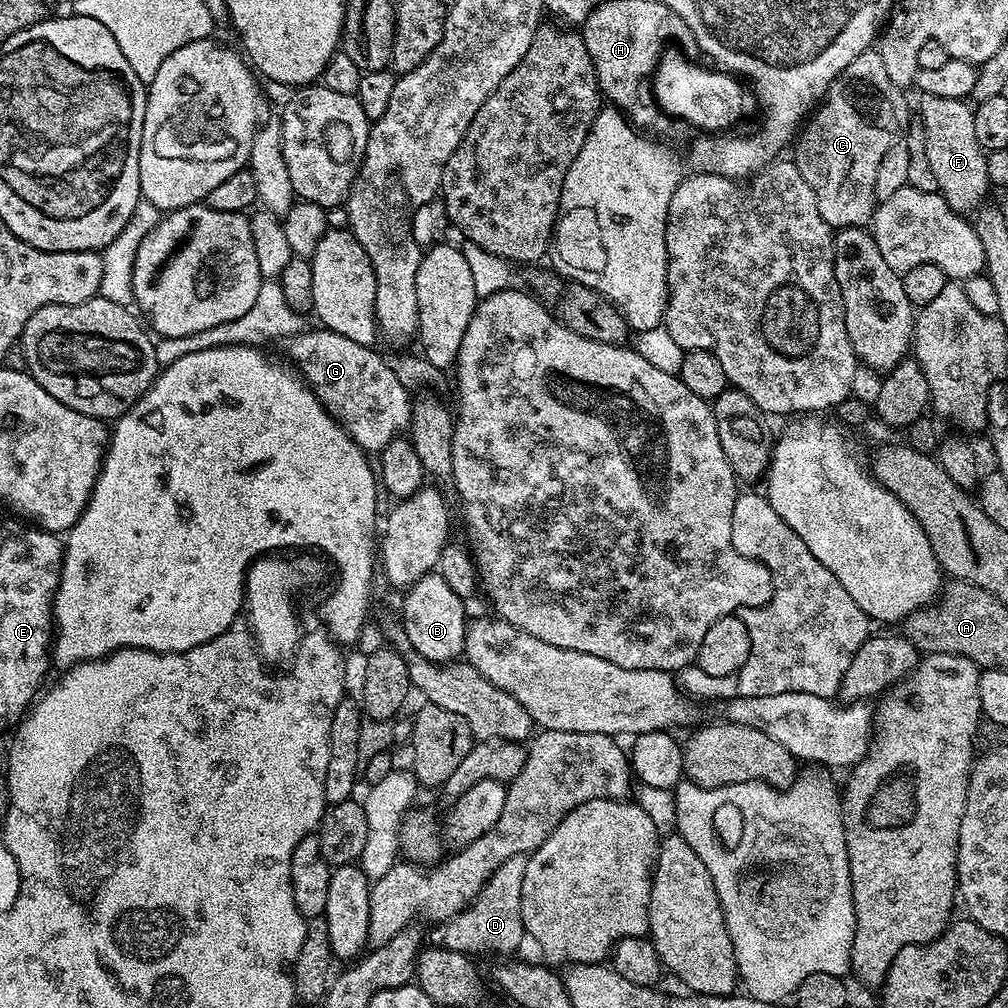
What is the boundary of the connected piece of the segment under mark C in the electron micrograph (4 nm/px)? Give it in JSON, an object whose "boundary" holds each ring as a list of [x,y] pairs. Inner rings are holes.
{"boundary":[[[879,51],[863,52],[858,54],[858,58],[854,58],[854,62],[850,62],[850,66],[846,66],[846,70],[842,70],[842,74],[838,74],[824,99],[795,137],[794,162],[798,166],[798,174],[802,174],[802,178],[806,178],[806,183],[810,185],[810,190],[814,190],[814,198],[818,198],[818,214],[822,214],[822,218],[833,230],[871,225],[878,203],[875,183],[882,156],[898,140],[910,115],[904,96],[905,93],[890,82],[890,74],[886,74],[886,65],[883,64]]]}

